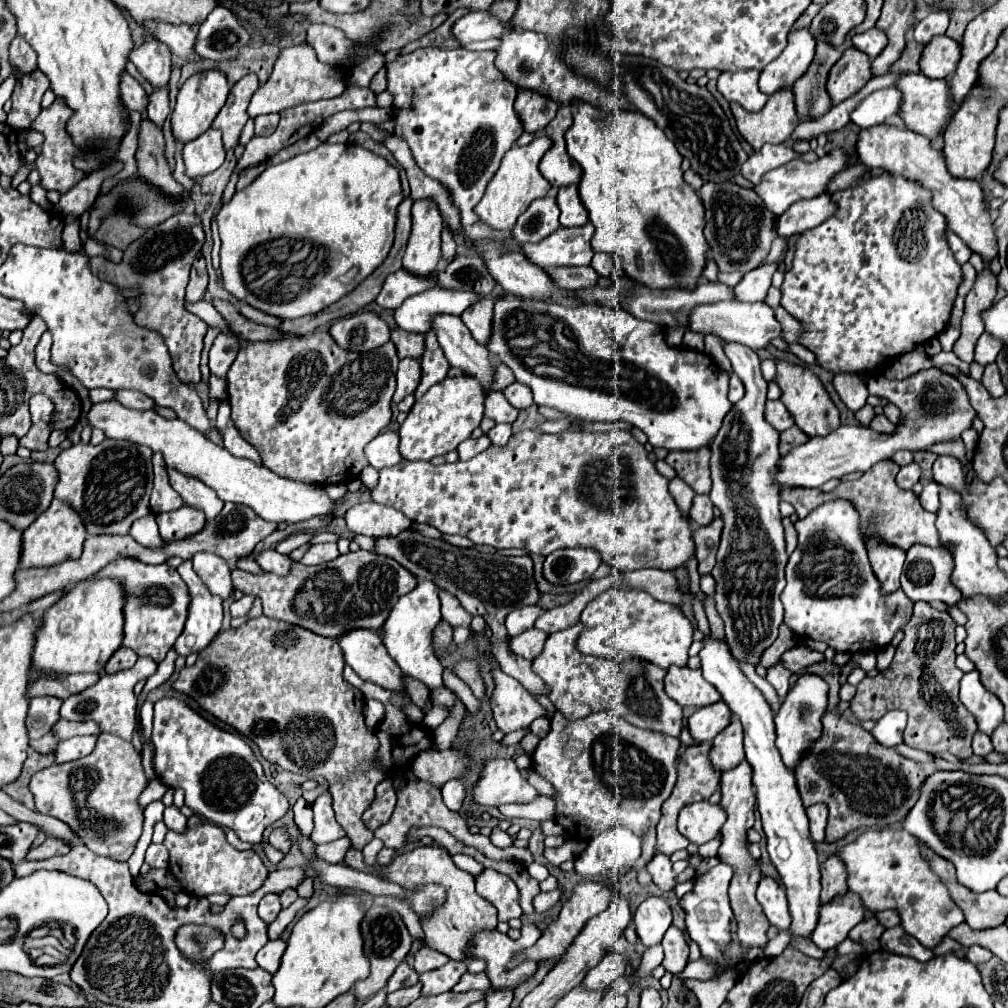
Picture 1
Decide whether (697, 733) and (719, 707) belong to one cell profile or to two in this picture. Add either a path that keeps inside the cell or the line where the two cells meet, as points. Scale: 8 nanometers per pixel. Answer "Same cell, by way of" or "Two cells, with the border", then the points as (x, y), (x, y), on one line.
Same cell, by way of (710, 717)

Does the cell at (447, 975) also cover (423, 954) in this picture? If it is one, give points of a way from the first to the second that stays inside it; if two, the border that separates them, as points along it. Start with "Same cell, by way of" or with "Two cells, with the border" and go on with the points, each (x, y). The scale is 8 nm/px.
Two cells, with the border (418, 974), (423, 974), (424, 972), (429, 972), (430, 970), (441, 968), (442, 966), (445, 966), (449, 962), (449, 960)

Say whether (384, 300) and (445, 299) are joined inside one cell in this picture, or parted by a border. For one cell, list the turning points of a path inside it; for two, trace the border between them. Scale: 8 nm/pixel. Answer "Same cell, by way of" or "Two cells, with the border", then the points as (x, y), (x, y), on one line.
Two cells, with the border (394, 311), (410, 296), (423, 292), (423, 289), (427, 289), (428, 286), (438, 285)

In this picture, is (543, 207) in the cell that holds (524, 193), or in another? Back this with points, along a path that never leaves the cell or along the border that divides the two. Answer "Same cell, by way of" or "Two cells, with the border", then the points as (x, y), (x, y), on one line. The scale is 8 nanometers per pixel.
Two cells, with the border (511, 231), (514, 229), (514, 226), (516, 225), (518, 218), (528, 209), (528, 206), (534, 200), (537, 200), (539, 197), (546, 197), (551, 193)

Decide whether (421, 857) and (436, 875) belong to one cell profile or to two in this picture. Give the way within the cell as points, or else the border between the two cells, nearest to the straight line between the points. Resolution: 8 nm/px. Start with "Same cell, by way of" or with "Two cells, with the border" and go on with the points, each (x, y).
Same cell, by way of (432, 864)

